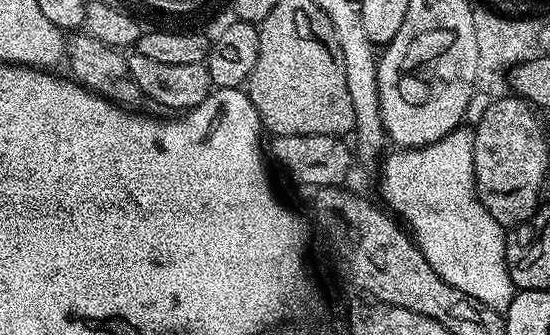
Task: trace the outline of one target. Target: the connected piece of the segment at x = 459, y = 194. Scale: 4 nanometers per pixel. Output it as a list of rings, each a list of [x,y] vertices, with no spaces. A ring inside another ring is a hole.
[[[460,126],[449,133],[444,139],[424,146],[422,148],[415,149],[401,149],[394,151],[396,153],[390,155],[386,164],[378,178],[378,192],[381,192],[384,200],[383,203],[390,207],[392,206],[397,212],[403,216],[408,222],[407,227],[411,230],[412,236],[417,243],[418,247],[421,248],[422,255],[428,260],[430,267],[439,275],[441,278],[448,283],[450,286],[457,288],[458,291],[462,291],[480,300],[482,304],[487,304],[490,308],[498,313],[505,313],[516,293],[516,287],[512,284],[511,274],[508,272],[507,260],[506,260],[506,230],[502,227],[495,217],[488,212],[487,208],[481,202],[481,197],[478,193],[478,186],[475,180],[475,166],[474,166],[474,133],[473,129],[468,126]]]

